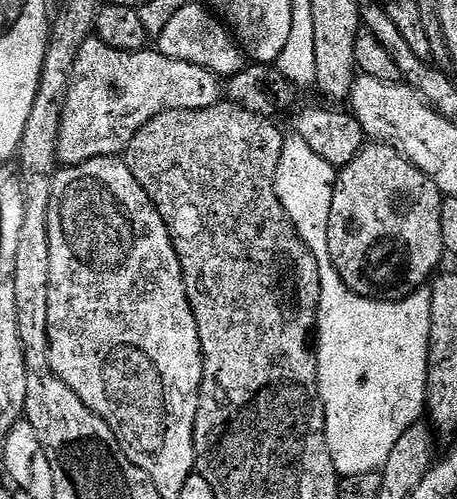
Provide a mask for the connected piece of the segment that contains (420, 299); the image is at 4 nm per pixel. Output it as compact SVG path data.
M291 133L284 138L281 161L275 174L275 192L285 213L291 218L291 224L297 229L313 257L317 257L317 265L320 267L317 354L319 392L325 409L327 444L331 454L336 457L342 456L342 451L359 451L359 455L352 457L352 465L363 471L371 471L375 463L386 464L392 447L399 442L400 437L424 418L425 408L428 406L427 368L430 365L432 299L428 288L420 288L406 297L370 299L345 285L333 265L327 240L336 178L336 168L311 150L299 135Z

